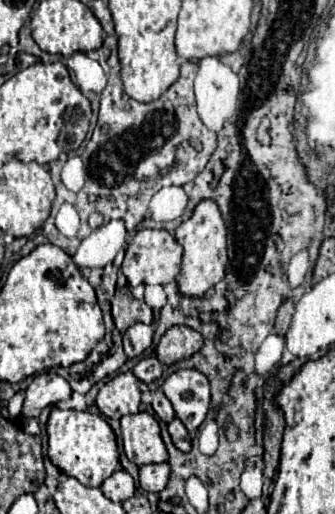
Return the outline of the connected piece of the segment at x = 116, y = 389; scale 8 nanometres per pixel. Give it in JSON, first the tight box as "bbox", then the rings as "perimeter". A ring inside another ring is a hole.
{"bbox":[96,372,140,418],"perimeter":[[[124,372],[108,380],[96,396],[96,406],[108,418],[136,414],[140,408],[138,378],[132,372]]]}

